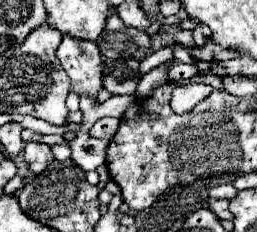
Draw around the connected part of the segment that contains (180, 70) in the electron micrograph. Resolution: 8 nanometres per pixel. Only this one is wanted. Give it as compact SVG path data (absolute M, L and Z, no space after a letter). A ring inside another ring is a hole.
M173 58L173 68L169 72L169 82L179 82L179 80L187 80L191 76L195 76L199 70L197 66L189 66L189 64L183 64L179 60Z

